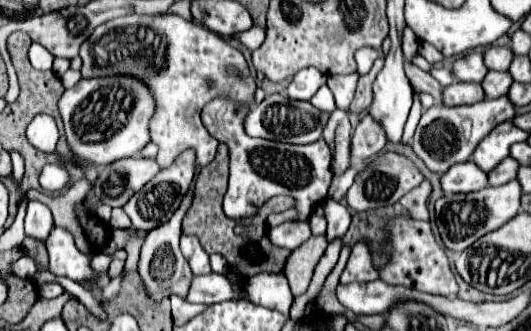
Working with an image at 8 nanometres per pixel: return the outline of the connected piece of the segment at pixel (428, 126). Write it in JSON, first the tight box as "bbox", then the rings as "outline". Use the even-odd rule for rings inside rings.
{"bbox":[412,97,514,173],"outline":[[[498,97],[490,101],[478,101],[474,105],[462,107],[446,107],[434,105],[422,113],[422,119],[416,127],[412,149],[426,163],[426,167],[434,173],[446,173],[452,165],[468,161],[474,153],[476,145],[500,123],[514,117],[514,105],[510,105],[508,97]]]}

